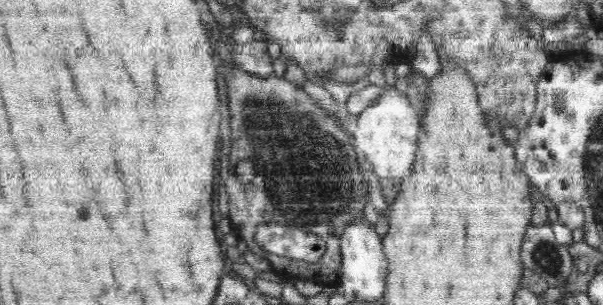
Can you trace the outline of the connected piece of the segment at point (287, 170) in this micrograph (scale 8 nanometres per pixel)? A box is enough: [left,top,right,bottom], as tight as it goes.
[226,68,368,287]

